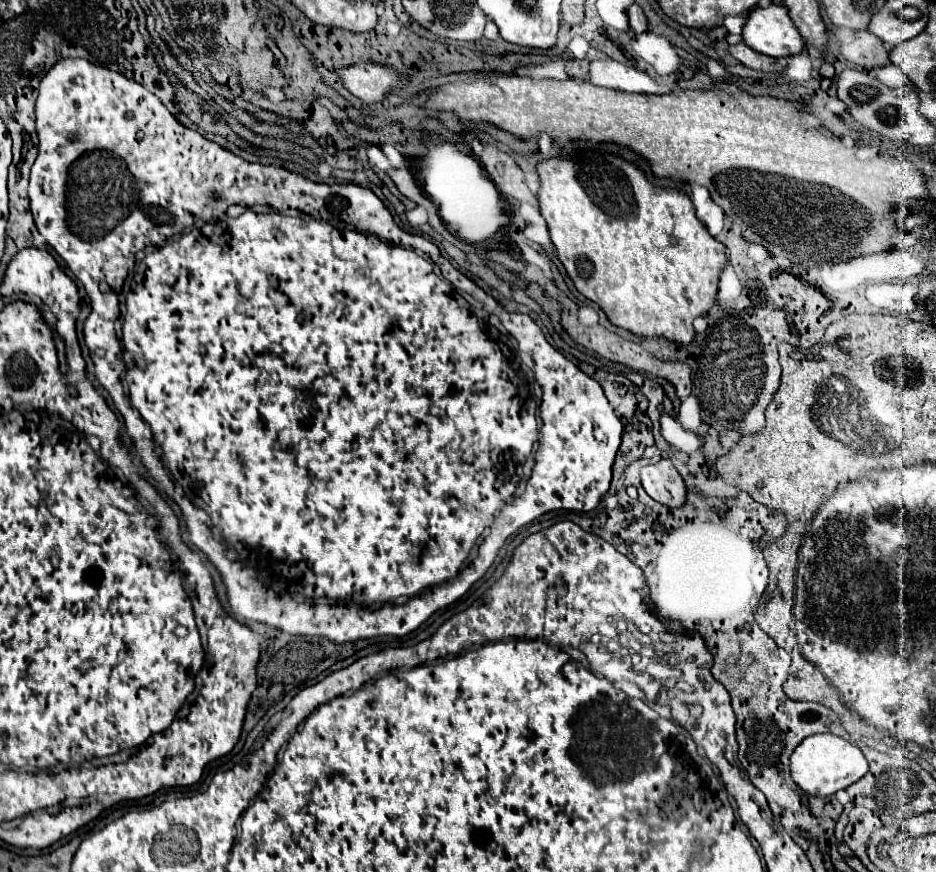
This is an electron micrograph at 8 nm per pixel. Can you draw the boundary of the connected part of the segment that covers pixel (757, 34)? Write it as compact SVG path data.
M771 3L769 7L755 7L749 17L747 23L743 27L743 41L745 45L749 45L751 49L755 49L757 53L763 55L771 55L771 57L789 57L789 55L797 55L805 49L805 41L799 35L797 27L793 25L787 7L785 5L775 5Z

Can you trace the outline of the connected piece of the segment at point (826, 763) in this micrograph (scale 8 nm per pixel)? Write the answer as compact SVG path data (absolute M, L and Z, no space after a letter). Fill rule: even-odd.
M821 733L821 735L811 735L805 741L797 745L797 749L791 755L791 777L793 781L809 795L815 797L827 797L837 793L839 789L847 789L855 781L859 781L865 773L869 771L869 763L863 757L861 749L851 745L849 741L831 735L831 733Z

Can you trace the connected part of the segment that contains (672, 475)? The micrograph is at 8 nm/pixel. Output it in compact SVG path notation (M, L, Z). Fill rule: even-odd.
M661 459L641 469L643 489L655 501L667 507L679 507L685 503L685 485L671 459Z

